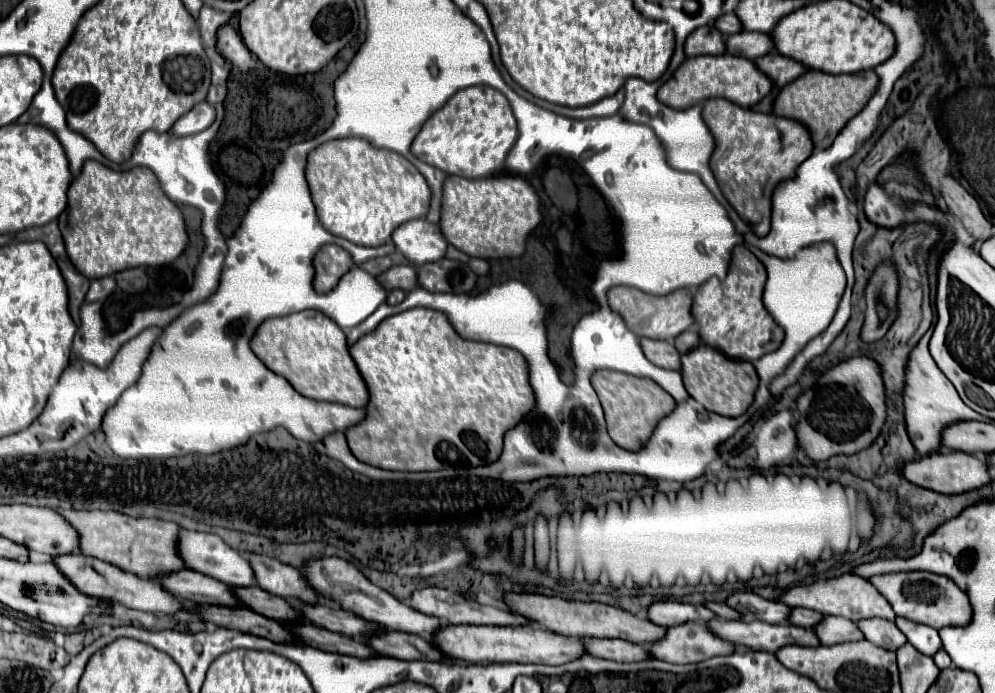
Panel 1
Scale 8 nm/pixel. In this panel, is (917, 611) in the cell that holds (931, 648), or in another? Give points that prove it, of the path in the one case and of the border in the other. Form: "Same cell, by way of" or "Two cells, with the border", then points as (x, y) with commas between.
Two cells, with the border (897, 616), (905, 617), (906, 619), (911, 619), (916, 623), (923, 623), (924, 625), (929, 625), (930, 627), (939, 630)

